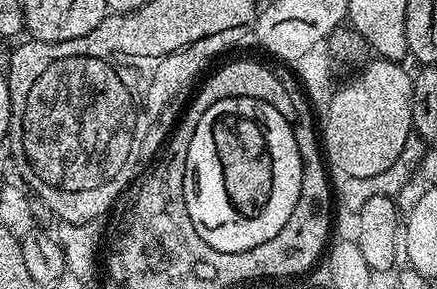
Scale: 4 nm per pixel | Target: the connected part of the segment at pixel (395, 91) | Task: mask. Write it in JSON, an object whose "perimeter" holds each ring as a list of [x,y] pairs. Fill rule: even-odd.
{"perimeter":[[[372,58],[366,66],[356,70],[325,104],[327,116],[321,119],[321,146],[326,162],[334,170],[336,167],[340,176],[365,178],[385,173],[389,165],[401,157],[405,141],[412,138],[413,75],[403,66],[402,62],[393,59]]]}

